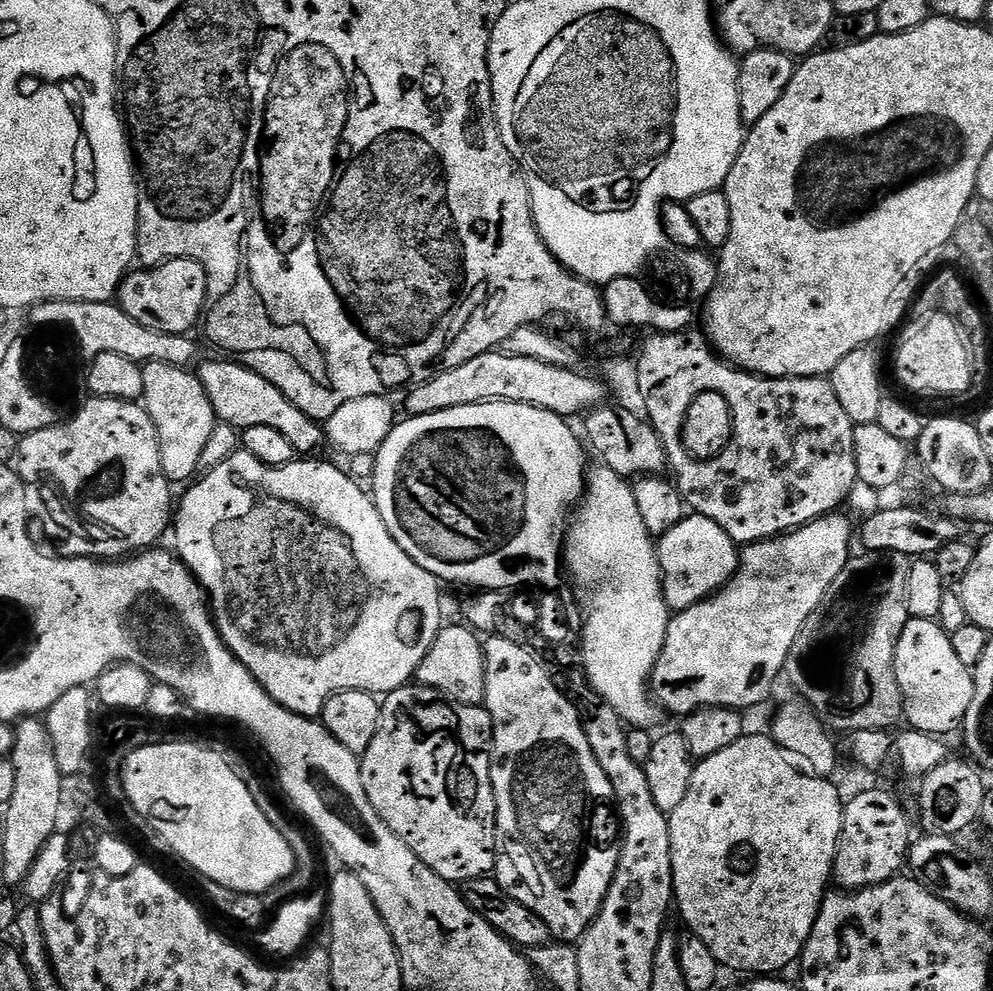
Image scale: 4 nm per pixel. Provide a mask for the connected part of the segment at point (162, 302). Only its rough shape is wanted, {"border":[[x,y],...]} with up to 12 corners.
{"border":[[173,258],[129,271],[120,309],[179,336],[201,323],[208,272]]}

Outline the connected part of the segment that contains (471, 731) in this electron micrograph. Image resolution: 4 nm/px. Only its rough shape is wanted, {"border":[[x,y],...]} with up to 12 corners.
{"border":[[387,693],[370,806],[449,884],[496,867],[492,716]]}

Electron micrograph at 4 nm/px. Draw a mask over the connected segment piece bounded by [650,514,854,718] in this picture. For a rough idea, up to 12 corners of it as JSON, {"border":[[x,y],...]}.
{"border":[[854,524],[747,545],[720,591],[669,619],[663,711],[771,694],[844,576]]}

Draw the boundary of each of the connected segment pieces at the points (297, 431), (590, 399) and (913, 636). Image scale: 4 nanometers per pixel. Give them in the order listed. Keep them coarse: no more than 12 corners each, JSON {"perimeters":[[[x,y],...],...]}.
{"perimeters":[[[228,358],[198,368],[221,425],[267,426],[311,455],[326,434],[273,383]],[[499,350],[407,389],[408,416],[505,400],[583,417],[595,375]],[[936,620],[897,642],[903,719],[944,738],[963,725],[974,672]]]}

